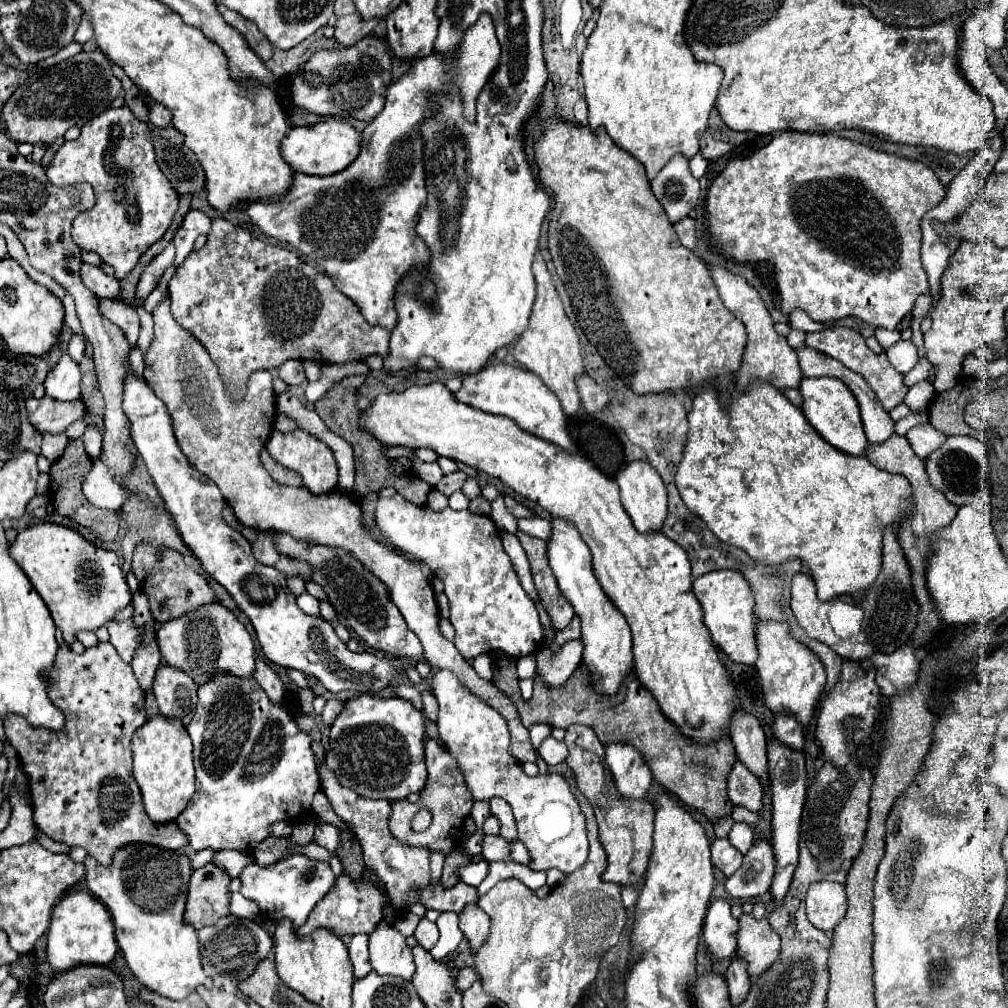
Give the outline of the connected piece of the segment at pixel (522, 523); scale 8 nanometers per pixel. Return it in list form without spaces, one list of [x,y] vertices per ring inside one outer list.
[[[530,516],[530,518],[520,518],[518,528],[526,534],[532,534],[532,536],[538,536],[544,540],[550,532],[550,522],[540,518],[540,516]]]

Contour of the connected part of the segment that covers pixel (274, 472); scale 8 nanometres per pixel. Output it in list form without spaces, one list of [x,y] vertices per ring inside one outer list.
[[[266,448],[260,452],[260,460],[262,460],[264,468],[270,472],[270,476],[272,476],[278,484],[284,484],[284,486],[300,486],[300,484],[302,484],[300,476],[298,476],[296,472],[292,472],[292,470],[282,468],[280,464],[276,464],[276,462],[270,458],[270,454],[268,454]]]

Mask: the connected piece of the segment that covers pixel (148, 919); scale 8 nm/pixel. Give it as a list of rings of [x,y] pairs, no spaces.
[[[132,844],[116,852],[110,868],[102,868],[92,856],[86,858],[84,866],[88,888],[96,900],[106,904],[114,922],[116,942],[142,986],[164,998],[184,1000],[198,984],[212,984],[202,970],[196,930],[182,920],[192,874],[186,856],[156,846]]]

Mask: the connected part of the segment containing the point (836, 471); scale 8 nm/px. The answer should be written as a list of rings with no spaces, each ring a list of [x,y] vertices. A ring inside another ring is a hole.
[[[762,382],[750,384],[746,394],[730,400],[730,408],[724,408],[718,400],[718,392],[712,386],[708,386],[700,394],[694,396],[692,410],[688,412],[688,422],[690,422],[688,440],[684,446],[684,456],[682,456],[680,468],[676,472],[676,486],[678,486],[678,492],[680,492],[682,500],[686,502],[686,506],[694,514],[698,514],[722,542],[742,548],[746,554],[750,554],[750,558],[754,558],[762,564],[774,566],[774,564],[784,564],[786,560],[800,560],[800,562],[808,564],[810,576],[818,588],[818,598],[822,602],[834,600],[842,594],[850,594],[856,602],[860,602],[866,596],[866,592],[872,588],[878,572],[882,570],[882,532],[884,532],[884,528],[886,526],[898,528],[902,518],[906,518],[908,512],[912,510],[908,480],[904,476],[890,474],[886,470],[876,468],[866,456],[850,456],[850,454],[836,450],[832,444],[822,440],[822,436],[818,436],[814,426],[806,420],[804,412],[798,406],[794,406],[792,402],[788,402],[778,388],[770,388],[770,384],[762,384]]]

